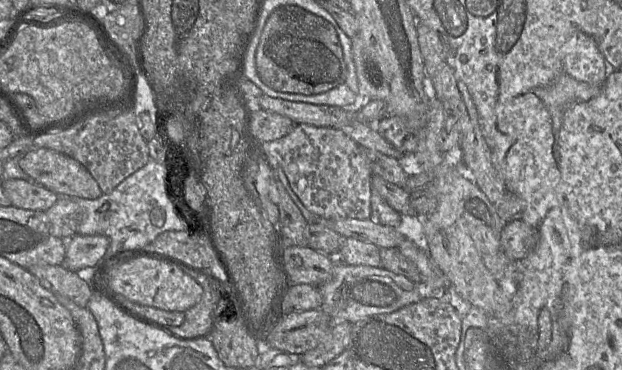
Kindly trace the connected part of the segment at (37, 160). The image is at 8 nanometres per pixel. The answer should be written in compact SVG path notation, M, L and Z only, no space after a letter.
M31 149L20 158L19 165L36 184L57 194L83 199L97 199L103 194L80 162L55 150Z

